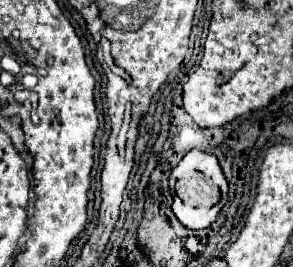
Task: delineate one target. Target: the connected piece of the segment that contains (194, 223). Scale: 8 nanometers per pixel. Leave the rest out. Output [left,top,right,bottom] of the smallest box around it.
[172,190,212,230]

